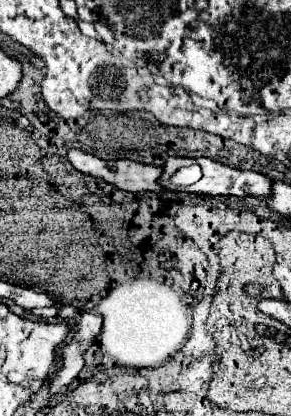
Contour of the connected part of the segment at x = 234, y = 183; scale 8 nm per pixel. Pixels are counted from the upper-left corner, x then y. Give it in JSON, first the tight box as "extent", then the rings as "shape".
{"extent":[161,157,273,199],"shape":[[[169,157],[163,167],[165,175],[161,177],[161,183],[167,185],[169,177],[175,175],[177,169],[193,163],[197,163],[203,169],[203,177],[195,185],[189,185],[189,193],[211,195],[211,197],[235,195],[235,197],[259,197],[259,199],[265,199],[271,195],[273,181],[267,175],[261,175],[257,171],[233,169],[223,163],[211,161],[207,157],[201,157],[201,159]]]}

